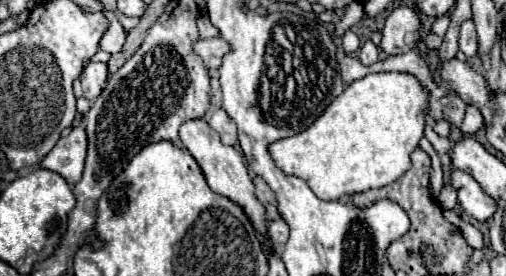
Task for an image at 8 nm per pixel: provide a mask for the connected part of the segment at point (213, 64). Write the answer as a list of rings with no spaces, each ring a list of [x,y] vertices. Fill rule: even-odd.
[[[216,36],[216,38],[198,40],[194,44],[194,50],[202,56],[204,64],[210,70],[218,70],[222,66],[222,56],[226,56],[226,52],[230,52],[230,44],[226,44],[226,40],[222,40],[220,36]]]

